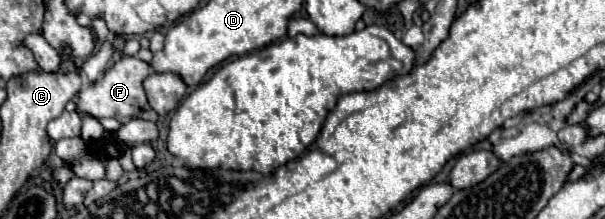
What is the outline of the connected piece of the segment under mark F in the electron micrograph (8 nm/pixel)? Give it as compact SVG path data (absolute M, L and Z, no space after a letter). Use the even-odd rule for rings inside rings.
M122 57L112 69L108 69L102 79L98 79L96 83L84 87L78 97L76 97L76 105L80 111L100 119L100 117L114 117L116 121L120 121L122 125L128 123L130 119L138 117L138 119L148 119L148 121L158 121L158 113L148 105L142 81L152 73L150 65L136 59L136 57Z

